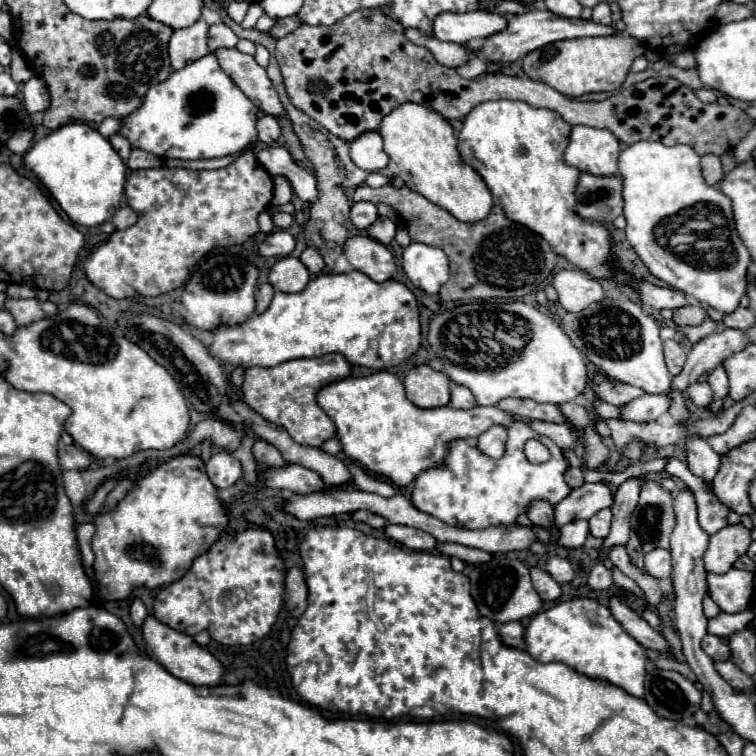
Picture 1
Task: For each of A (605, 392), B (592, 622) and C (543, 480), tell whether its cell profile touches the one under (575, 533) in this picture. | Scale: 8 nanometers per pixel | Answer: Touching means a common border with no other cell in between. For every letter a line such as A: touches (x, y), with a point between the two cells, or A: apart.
A: apart
B: apart
C: apart

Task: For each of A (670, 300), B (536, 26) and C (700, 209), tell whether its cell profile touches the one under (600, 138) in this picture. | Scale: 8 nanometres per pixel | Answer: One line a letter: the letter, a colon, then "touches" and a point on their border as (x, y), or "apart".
A: touches (563, 154)
B: apart
C: touches (618, 158)

